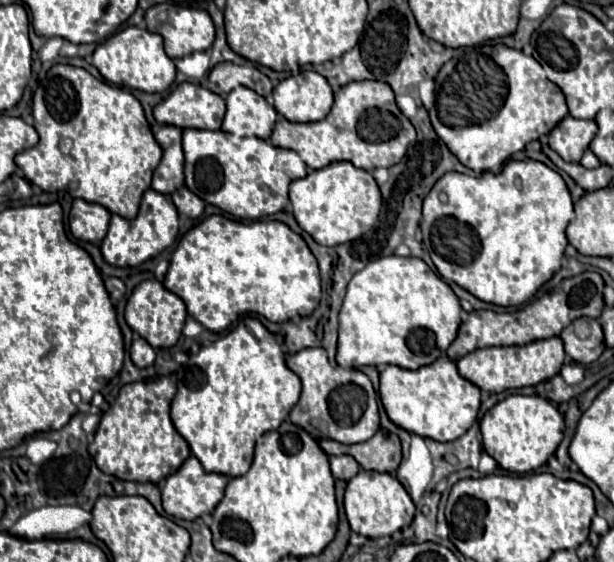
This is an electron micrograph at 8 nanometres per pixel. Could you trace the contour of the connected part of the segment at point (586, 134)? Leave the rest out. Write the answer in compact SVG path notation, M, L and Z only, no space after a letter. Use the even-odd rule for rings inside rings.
M568 115L550 131L550 147L564 157L564 161L580 161L584 149L590 145L598 131L596 121L592 119L574 119Z

